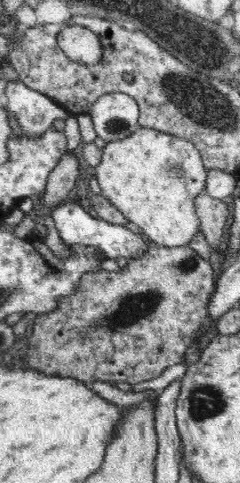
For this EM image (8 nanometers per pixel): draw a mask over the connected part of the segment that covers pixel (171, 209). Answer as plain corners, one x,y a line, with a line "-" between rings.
139,127
135,135
107,145
103,151
103,165
97,169
95,179
107,199
129,223
139,227
151,245
163,249
189,249
193,241
203,235
195,201
207,195
207,171
201,151
189,139

